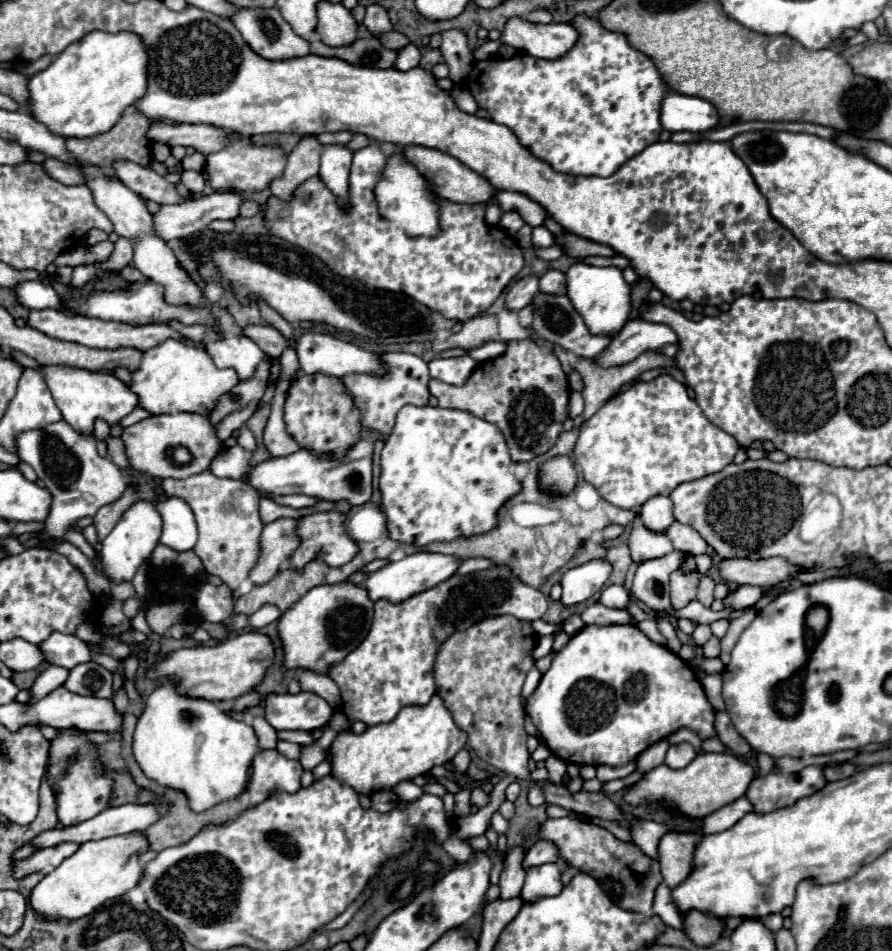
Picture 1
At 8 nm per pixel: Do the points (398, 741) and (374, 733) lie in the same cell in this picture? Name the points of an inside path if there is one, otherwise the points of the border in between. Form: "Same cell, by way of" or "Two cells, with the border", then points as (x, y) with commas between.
Same cell, by way of (385, 743)

